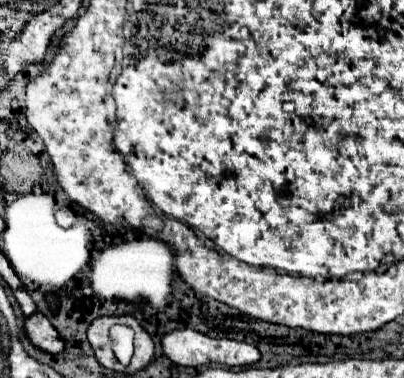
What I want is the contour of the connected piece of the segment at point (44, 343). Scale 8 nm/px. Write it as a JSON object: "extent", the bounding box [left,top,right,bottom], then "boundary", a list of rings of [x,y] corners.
{"extent":[25,312,65,354],"boundary":[[[35,312],[25,320],[25,334],[35,348],[47,354],[59,354],[65,348],[65,342],[59,338],[57,330],[41,312]]]}

